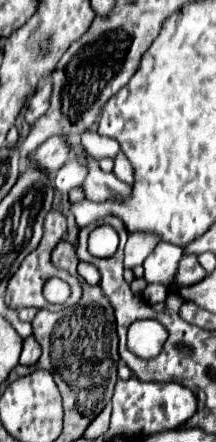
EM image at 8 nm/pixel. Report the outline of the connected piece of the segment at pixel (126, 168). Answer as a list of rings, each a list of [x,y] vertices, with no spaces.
[[[119,152],[117,154],[117,158],[115,158],[115,168],[113,168],[113,172],[117,174],[117,178],[121,181],[132,184],[134,181],[134,170],[129,162],[129,158],[123,154],[123,152]]]

